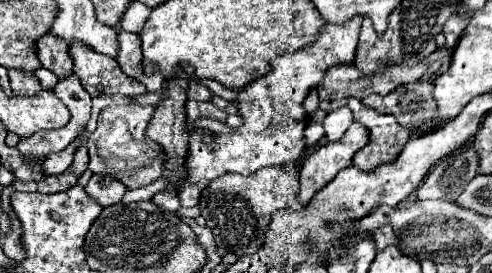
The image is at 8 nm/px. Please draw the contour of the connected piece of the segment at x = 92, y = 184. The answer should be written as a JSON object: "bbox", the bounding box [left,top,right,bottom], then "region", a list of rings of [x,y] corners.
{"bbox":[84,174,126,206],"region":[[[94,174],[84,190],[94,202],[98,202],[102,206],[110,206],[110,204],[116,204],[122,200],[126,186],[118,184],[118,180],[106,180],[106,178]]]}

